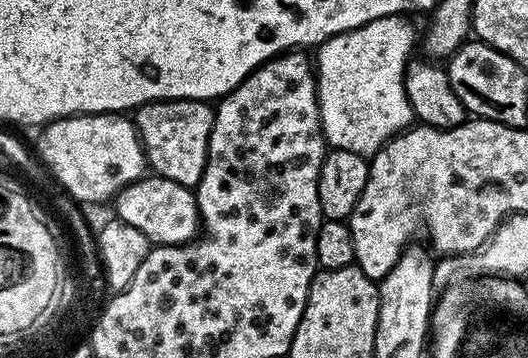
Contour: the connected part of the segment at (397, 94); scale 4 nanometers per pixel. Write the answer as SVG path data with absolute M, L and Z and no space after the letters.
M404 16L375 19L358 29L327 39L316 50L315 76L317 78L317 102L321 112L321 130L332 148L355 151L363 158L379 152L398 133L404 133L414 124L413 108L405 90L405 67L413 49L412 20Z

